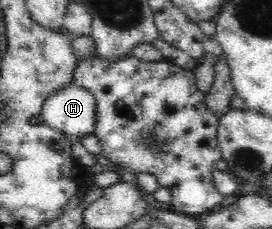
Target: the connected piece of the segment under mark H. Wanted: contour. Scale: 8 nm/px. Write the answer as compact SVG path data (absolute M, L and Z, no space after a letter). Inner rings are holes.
M68 85L50 95L42 107L42 118L51 127L74 141L94 135L96 128L96 99L84 87Z

